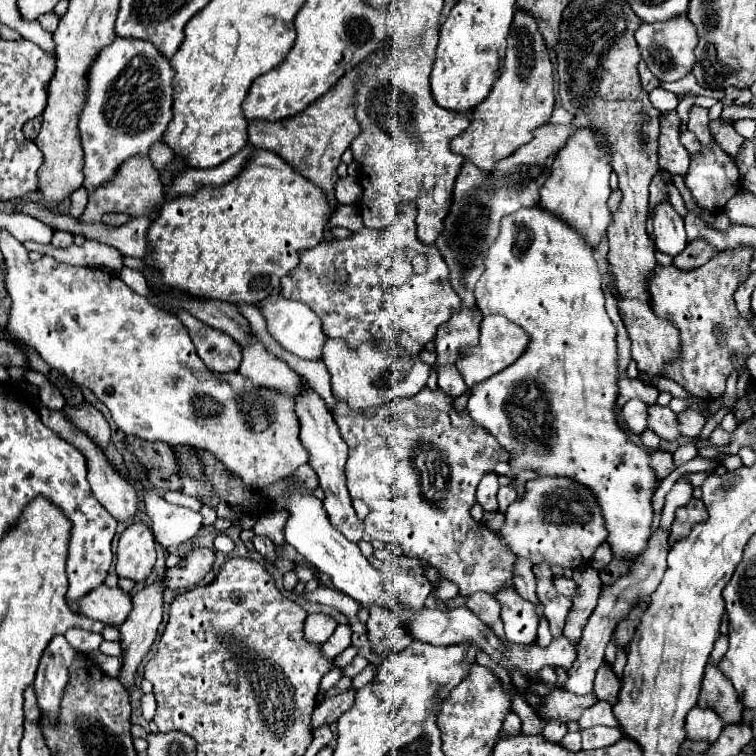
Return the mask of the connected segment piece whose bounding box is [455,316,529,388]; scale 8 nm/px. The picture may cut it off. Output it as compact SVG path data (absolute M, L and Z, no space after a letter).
M485 316L481 322L481 336L479 336L479 344L475 348L465 348L459 354L459 360L455 362L459 374L463 376L467 388L473 388L475 384L491 378L493 374L505 370L507 366L511 366L521 352L525 350L525 346L529 344L529 336L517 328L513 322L509 322L505 316Z

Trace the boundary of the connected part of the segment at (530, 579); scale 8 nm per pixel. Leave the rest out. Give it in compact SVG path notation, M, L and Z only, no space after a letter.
M517 556L517 562L515 562L515 568L513 568L513 586L515 590L529 602L537 604L537 612L541 614L543 612L543 606L539 604L537 596L535 596L535 574L531 570L533 562L527 562L525 558Z

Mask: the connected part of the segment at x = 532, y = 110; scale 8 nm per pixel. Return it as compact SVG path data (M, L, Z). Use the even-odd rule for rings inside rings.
M517 10L507 42L507 56L499 80L491 94L471 112L471 124L465 134L459 134L451 142L451 152L461 154L485 174L491 174L499 160L507 158L533 138L531 132L551 118L555 102L553 66L535 18Z

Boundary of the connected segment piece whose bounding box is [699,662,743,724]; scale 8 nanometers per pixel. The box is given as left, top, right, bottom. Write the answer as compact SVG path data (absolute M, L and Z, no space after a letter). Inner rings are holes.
M717 664L705 666L705 680L701 682L699 706L715 710L725 724L741 722L741 700L733 690L733 684L723 676Z

